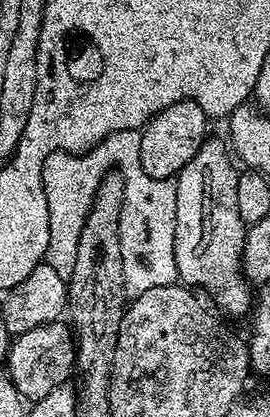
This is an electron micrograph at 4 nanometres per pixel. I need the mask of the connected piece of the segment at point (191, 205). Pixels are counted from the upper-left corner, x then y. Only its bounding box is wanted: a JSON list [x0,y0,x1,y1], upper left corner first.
[171,135,253,317]

